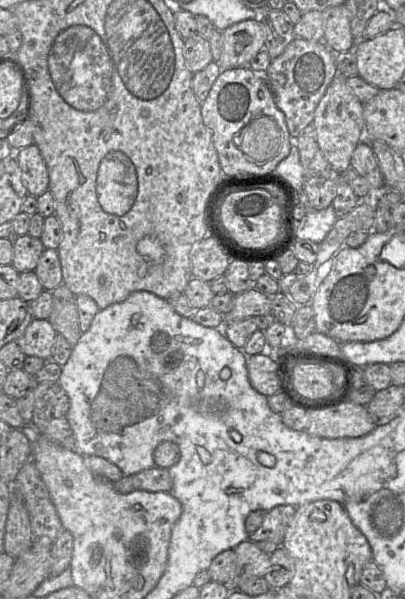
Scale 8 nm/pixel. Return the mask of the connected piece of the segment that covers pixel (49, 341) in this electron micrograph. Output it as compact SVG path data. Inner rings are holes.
M33 319L16 342L26 356L51 360L56 334L47 319Z

